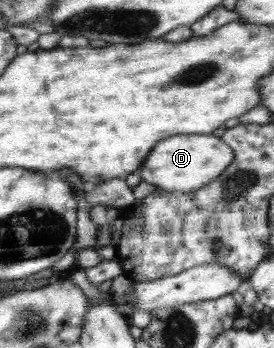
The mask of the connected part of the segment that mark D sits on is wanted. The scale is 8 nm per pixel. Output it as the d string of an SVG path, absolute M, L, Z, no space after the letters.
M211 133L179 134L163 140L155 147L140 168L141 181L167 191L198 190L219 178L235 159L234 149Z

